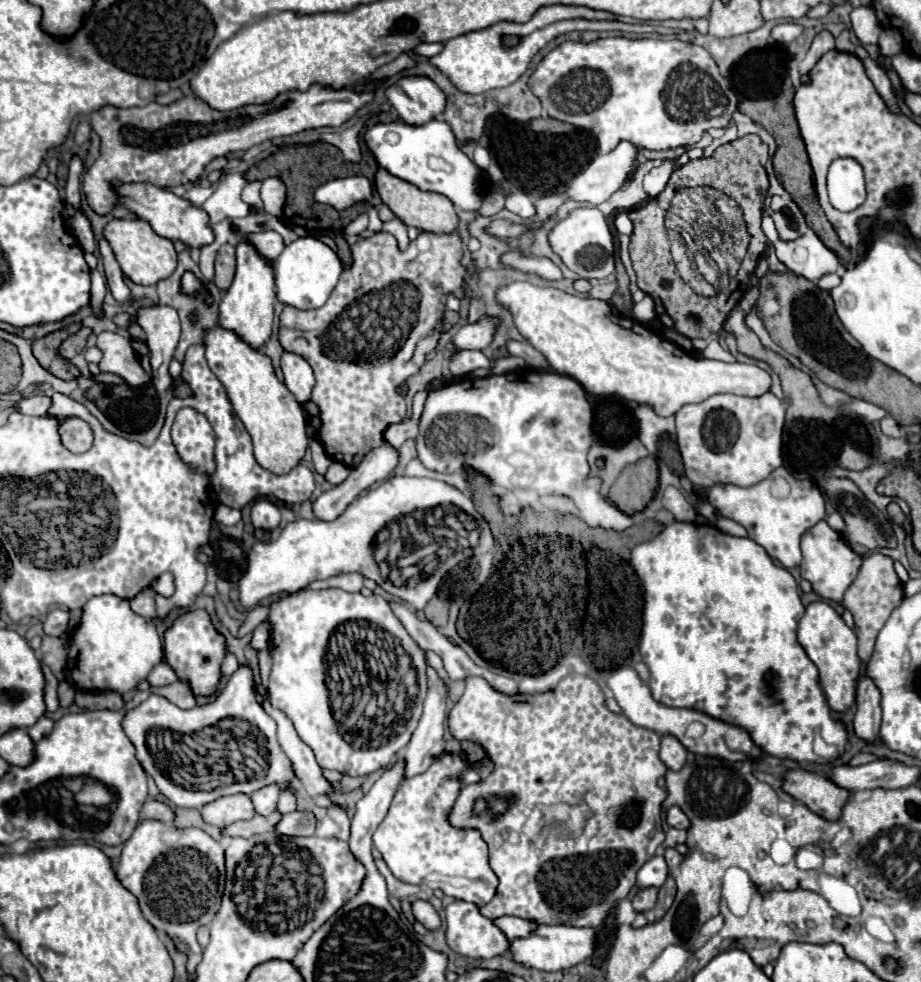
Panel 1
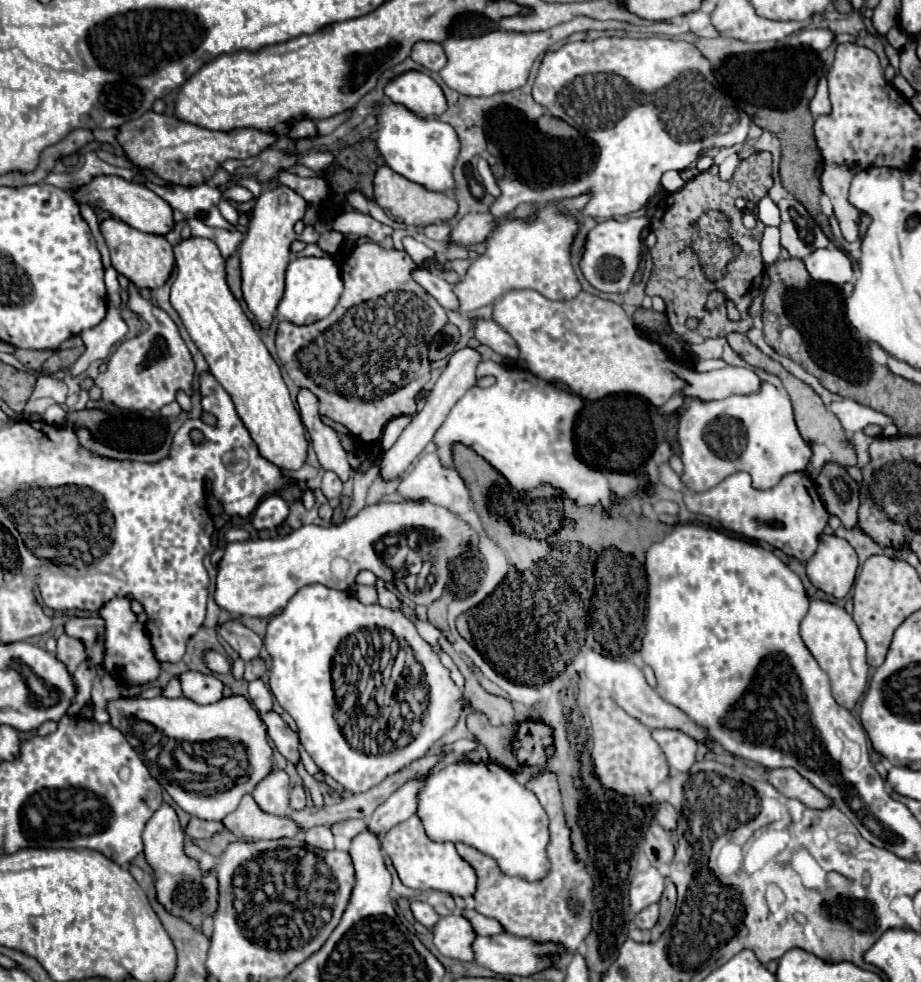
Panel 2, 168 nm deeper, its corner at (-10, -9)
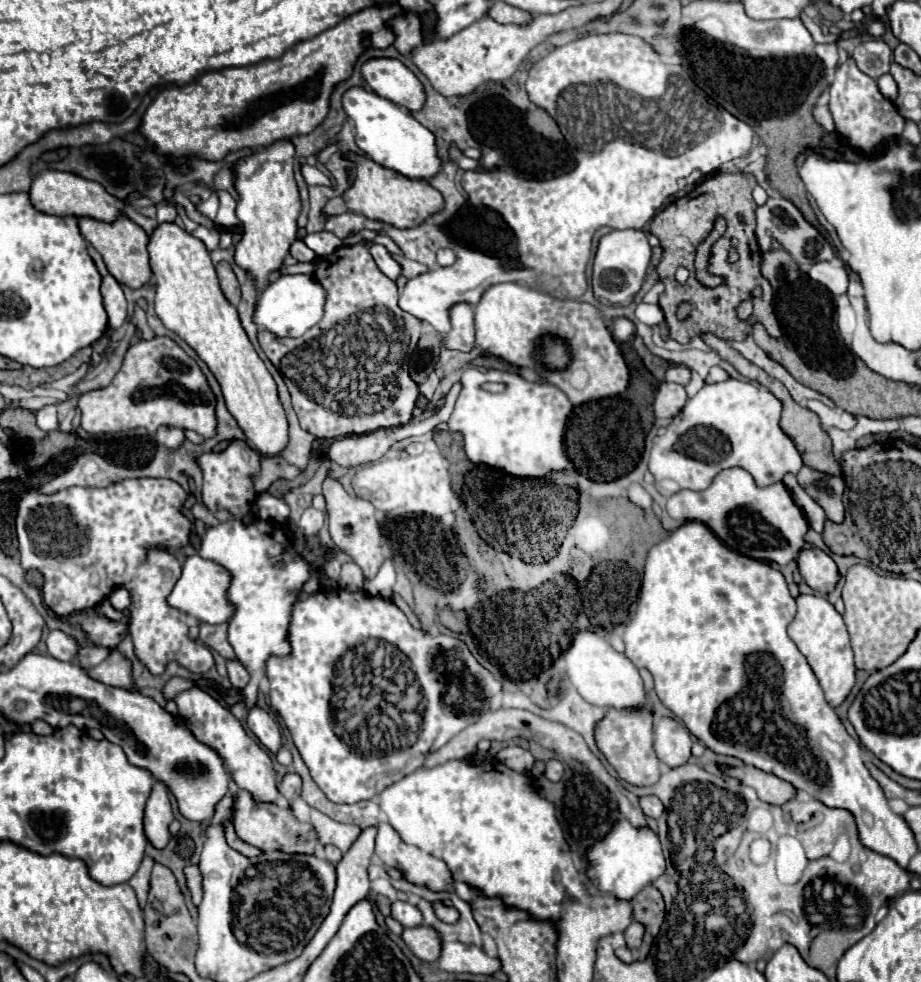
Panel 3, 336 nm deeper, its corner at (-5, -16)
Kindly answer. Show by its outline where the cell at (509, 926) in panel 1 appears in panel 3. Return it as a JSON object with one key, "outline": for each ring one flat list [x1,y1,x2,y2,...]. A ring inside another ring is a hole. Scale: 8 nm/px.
{"outline":[[433,902,433,910,435,910,435,914,437,914,439,920,449,922,449,924,453,924,459,918,459,914,457,914,457,910,453,906,445,906,441,902]]}

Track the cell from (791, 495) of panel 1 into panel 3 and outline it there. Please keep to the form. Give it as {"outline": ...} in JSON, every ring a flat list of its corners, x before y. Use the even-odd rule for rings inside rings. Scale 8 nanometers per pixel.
{"outline":[[727,468,721,470,709,488,705,490,681,490,667,500,665,510,671,518,687,522,699,520,709,526,715,536,729,546,731,550,765,562,787,564,797,558,805,544,805,534,809,524,793,502,789,490,783,482,759,488,753,476,743,468]]}

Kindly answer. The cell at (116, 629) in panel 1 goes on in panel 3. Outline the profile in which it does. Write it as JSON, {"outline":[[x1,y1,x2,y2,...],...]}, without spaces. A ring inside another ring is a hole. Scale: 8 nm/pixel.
{"outline":[[115,588,115,592,109,596,111,604,117,608,117,610,123,610,123,608,129,608,129,592,127,588]]}

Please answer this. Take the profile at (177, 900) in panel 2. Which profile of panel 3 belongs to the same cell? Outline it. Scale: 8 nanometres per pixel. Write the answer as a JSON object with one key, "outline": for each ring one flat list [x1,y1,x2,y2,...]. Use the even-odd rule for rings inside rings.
{"outline":[[155,782,145,806,145,834,155,848,165,848,169,842,169,822,173,820,169,790,163,782]]}

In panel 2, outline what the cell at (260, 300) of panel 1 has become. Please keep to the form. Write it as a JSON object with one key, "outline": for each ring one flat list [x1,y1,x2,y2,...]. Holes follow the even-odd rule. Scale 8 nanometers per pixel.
{"outline":[[276,187,262,193,252,209,246,239,240,245,240,263,242,263,244,301,260,329,268,329,272,325,276,307,282,301,284,273,290,261,290,243,301,240,308,244,318,239,318,233,313,226,306,226,301,234,294,232,294,223,304,217,304,211,306,211,306,201,288,187]]}

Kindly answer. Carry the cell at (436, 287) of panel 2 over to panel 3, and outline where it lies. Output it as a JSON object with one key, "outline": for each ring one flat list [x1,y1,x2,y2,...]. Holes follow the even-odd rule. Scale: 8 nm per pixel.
{"outline":[[363,242,363,244,365,244,367,250,371,252,371,256,373,256,373,260,377,262,379,270,381,270,383,274,387,274,391,280,395,280,395,278,399,276,401,268,399,268,399,264,391,258,391,254,389,254,383,246,379,246,379,244,369,244,369,242]]}

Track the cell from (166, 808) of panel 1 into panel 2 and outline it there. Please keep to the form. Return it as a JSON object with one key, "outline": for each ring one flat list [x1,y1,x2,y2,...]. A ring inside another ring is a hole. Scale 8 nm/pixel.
{"outline":[[190,817,184,833,190,837,190,839,200,839,200,837,210,837,212,833,216,833,218,829,222,829,222,823,216,823,216,821,202,821,202,819,196,819,196,817]]}

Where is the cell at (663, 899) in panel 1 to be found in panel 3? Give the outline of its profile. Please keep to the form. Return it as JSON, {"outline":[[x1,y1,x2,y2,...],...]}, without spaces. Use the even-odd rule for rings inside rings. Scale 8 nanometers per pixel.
{"outline":[[647,886,643,888,643,892,639,892,639,896,635,896,633,904,633,920,641,922,645,926,645,944,641,946,641,958,647,954,653,938,659,934,659,928,663,924,665,918,665,904,663,904,663,896,655,886]]}

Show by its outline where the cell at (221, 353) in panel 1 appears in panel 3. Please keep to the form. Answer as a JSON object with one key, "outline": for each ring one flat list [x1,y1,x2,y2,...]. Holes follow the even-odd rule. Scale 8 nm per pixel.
{"outline":[[161,222,149,234,147,252,157,282,155,312,159,320,183,338,211,368,221,384,229,412,235,416,247,440,251,440,251,446,275,456,287,444,287,418,279,404,275,380,241,328,235,306,223,296,205,244,177,224]]}

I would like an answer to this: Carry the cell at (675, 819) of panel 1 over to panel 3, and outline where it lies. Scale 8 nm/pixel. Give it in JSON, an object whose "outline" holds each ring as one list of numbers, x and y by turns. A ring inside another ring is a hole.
{"outline":[[641,796,639,806,645,812,645,816,659,818,663,814,663,804,661,804,661,800,657,796]]}

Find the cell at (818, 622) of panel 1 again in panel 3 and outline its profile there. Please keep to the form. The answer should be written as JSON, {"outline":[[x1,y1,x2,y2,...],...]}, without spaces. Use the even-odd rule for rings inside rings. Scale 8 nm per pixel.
{"outline":[[799,594,795,598,797,602,797,614,793,622,789,624,787,632,791,640,797,644,801,654,807,658,811,670,815,672,823,692,825,700,837,708,847,694,851,692,855,684,855,664,853,664,853,650,849,644,849,634,845,628,845,622,841,614,829,604,823,596,809,596,809,594]]}

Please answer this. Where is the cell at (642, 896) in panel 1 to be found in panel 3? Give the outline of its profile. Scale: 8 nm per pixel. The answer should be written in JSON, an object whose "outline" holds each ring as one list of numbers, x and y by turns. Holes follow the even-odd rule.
{"outline":[[631,922,625,930,625,940,627,940,627,948,629,950,637,950,641,946,641,938,645,934,645,928,639,922]]}

